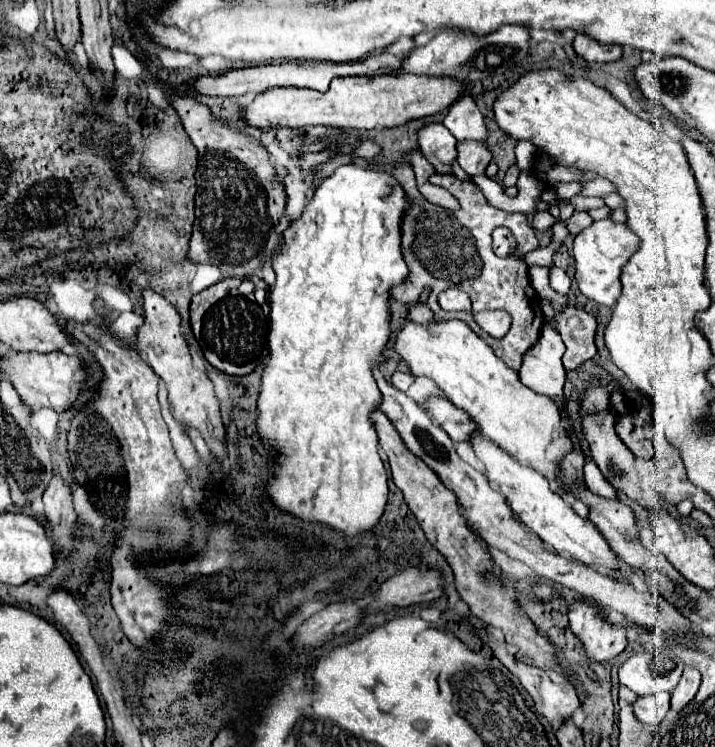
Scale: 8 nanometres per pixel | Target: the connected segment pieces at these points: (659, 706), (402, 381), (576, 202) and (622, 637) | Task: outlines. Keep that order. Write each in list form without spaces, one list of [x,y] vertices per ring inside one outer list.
[[[652,694],[652,696],[640,696],[634,702],[634,714],[644,724],[651,724],[656,727],[664,720],[670,709],[671,694]]]
[[[394,372],[392,374],[392,378],[390,378],[390,382],[398,388],[398,390],[402,390],[402,392],[406,392],[408,388],[410,388],[410,384],[414,382],[414,376],[412,374],[408,374],[408,372]]]
[[[574,196],[570,202],[572,202],[574,210],[590,210],[590,208],[602,208],[605,206],[605,202],[602,198],[584,198],[584,196]]]
[[[572,602],[570,608],[570,630],[584,644],[586,656],[590,660],[610,662],[626,648],[626,630],[602,620],[598,616],[598,606],[588,602]]]

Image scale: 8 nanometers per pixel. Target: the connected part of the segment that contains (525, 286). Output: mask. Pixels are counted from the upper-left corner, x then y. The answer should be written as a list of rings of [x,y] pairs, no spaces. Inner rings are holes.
[[[378,164],[374,168],[390,170],[390,174],[394,174],[394,178],[398,178],[400,186],[406,190],[406,198],[410,202],[406,214],[402,214],[402,228],[400,228],[402,230],[402,256],[406,258],[410,274],[408,274],[406,282],[402,282],[400,286],[394,286],[390,290],[390,298],[394,298],[402,304],[410,304],[410,302],[416,302],[418,296],[422,294],[422,290],[428,288],[430,290],[428,304],[434,312],[434,318],[466,320],[470,324],[470,328],[490,344],[490,348],[494,350],[494,354],[500,360],[504,360],[510,368],[520,370],[522,356],[526,354],[526,350],[530,350],[530,346],[534,346],[534,342],[538,342],[538,336],[540,336],[540,330],[544,324],[542,310],[538,306],[538,296],[536,296],[534,288],[530,286],[526,264],[518,258],[498,258],[492,252],[490,234],[496,226],[506,226],[518,240],[518,252],[530,252],[530,250],[538,248],[536,232],[534,232],[534,228],[530,228],[526,214],[504,212],[504,210],[490,206],[490,202],[486,202],[484,194],[478,190],[478,186],[474,186],[474,182],[458,180],[452,174],[432,174],[430,182],[444,186],[460,202],[458,210],[446,210],[438,204],[430,204],[428,200],[424,200],[424,196],[416,190],[416,176],[410,166]],[[448,288],[464,290],[472,300],[472,310],[470,312],[444,312],[438,306],[436,296]],[[496,308],[502,308],[512,316],[512,326],[510,326],[508,334],[500,340],[494,340],[490,334],[486,334],[474,322],[476,312],[496,310]]]

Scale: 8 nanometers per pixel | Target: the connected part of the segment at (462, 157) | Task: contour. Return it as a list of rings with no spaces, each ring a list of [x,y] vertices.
[[[458,142],[456,162],[468,176],[484,174],[484,168],[492,160],[492,152],[484,142]]]

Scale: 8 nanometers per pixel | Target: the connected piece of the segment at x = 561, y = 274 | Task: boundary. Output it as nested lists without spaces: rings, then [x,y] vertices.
[[[550,268],[550,288],[554,288],[554,292],[566,294],[570,290],[570,278],[564,270],[560,268]]]

